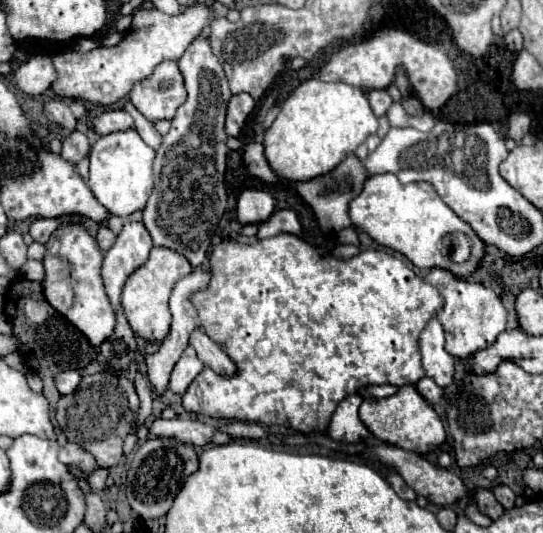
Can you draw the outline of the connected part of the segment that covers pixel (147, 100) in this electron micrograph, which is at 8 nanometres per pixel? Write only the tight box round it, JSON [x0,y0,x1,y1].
[130,62,186,120]

